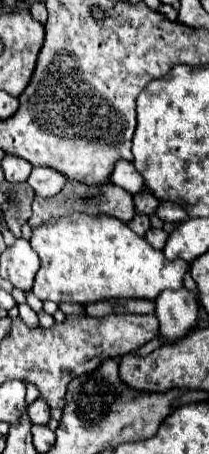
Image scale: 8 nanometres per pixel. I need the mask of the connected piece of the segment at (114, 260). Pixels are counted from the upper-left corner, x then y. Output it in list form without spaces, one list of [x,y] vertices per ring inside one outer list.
[[[72,213],[62,219],[52,219],[50,223],[44,223],[42,227],[32,231],[30,239],[32,249],[40,257],[40,269],[34,279],[32,293],[40,301],[54,301],[54,303],[96,303],[106,299],[150,299],[156,301],[158,295],[164,289],[182,289],[184,273],[188,271],[188,263],[184,259],[168,261],[162,255],[162,251],[150,247],[142,237],[138,237],[126,223],[108,217],[108,215],[84,215],[84,213]]]

